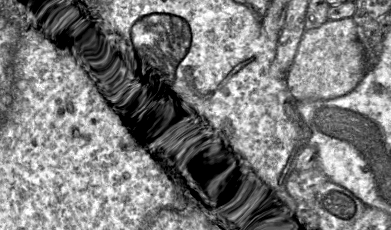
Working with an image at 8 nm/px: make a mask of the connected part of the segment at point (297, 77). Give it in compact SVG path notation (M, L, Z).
M343 18L304 31L286 75L286 84L290 96L296 102L329 100L353 91L365 72L365 51L358 39L353 19Z

